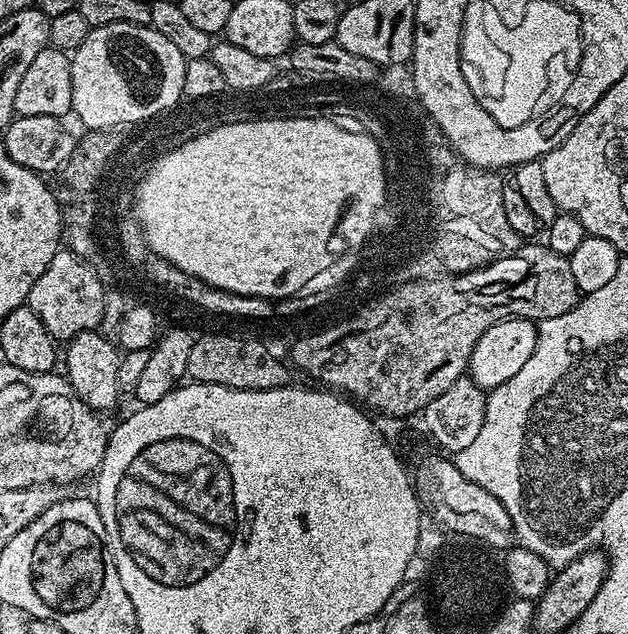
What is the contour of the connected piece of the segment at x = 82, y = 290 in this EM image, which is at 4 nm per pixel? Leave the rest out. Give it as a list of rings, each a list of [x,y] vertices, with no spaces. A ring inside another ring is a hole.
[[[62,249],[50,261],[46,273],[34,281],[34,289],[30,289],[26,306],[46,325],[53,339],[67,341],[83,331],[94,331],[99,328],[104,316],[104,297],[106,286],[100,280],[98,272],[92,268],[91,262],[81,259],[67,249]]]

